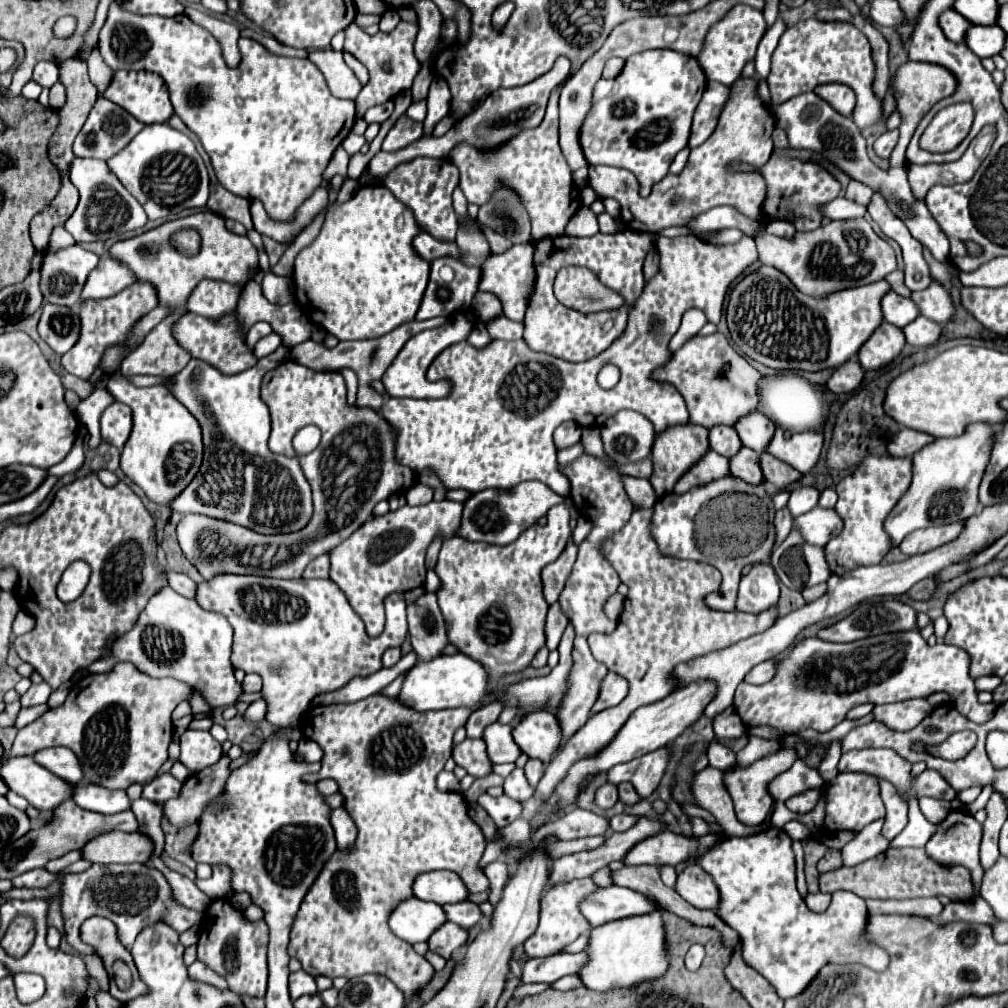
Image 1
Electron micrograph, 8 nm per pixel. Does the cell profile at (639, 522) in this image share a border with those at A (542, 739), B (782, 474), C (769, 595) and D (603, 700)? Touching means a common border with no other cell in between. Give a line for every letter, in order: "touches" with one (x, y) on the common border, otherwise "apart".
A: touches (553, 756)
B: apart
C: touches (754, 613)
D: touches (622, 699)

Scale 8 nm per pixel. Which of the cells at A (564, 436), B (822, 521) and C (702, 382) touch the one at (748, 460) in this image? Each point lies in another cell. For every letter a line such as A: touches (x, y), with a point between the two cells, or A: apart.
A: apart
B: apart
C: apart

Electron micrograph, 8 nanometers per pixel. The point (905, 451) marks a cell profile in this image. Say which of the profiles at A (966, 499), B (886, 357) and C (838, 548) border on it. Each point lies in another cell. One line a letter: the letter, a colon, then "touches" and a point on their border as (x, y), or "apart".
A: touches (923, 446)
B: apart
C: touches (897, 456)

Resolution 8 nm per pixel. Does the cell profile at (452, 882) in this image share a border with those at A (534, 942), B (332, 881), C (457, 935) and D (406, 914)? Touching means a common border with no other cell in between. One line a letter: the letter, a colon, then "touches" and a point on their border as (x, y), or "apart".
A: apart
B: touches (439, 869)
C: apart
D: touches (427, 900)

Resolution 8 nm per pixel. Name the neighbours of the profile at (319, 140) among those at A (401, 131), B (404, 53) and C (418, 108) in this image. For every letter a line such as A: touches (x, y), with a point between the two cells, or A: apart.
A: apart
B: touches (355, 108)
C: apart

